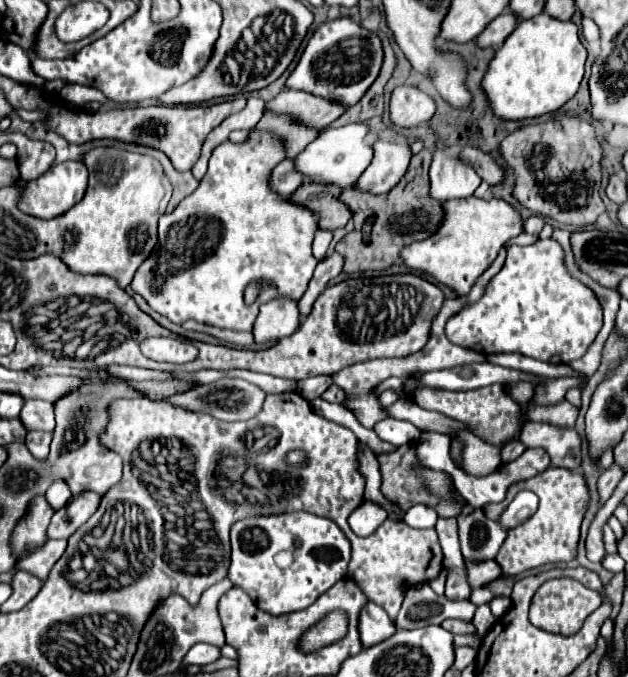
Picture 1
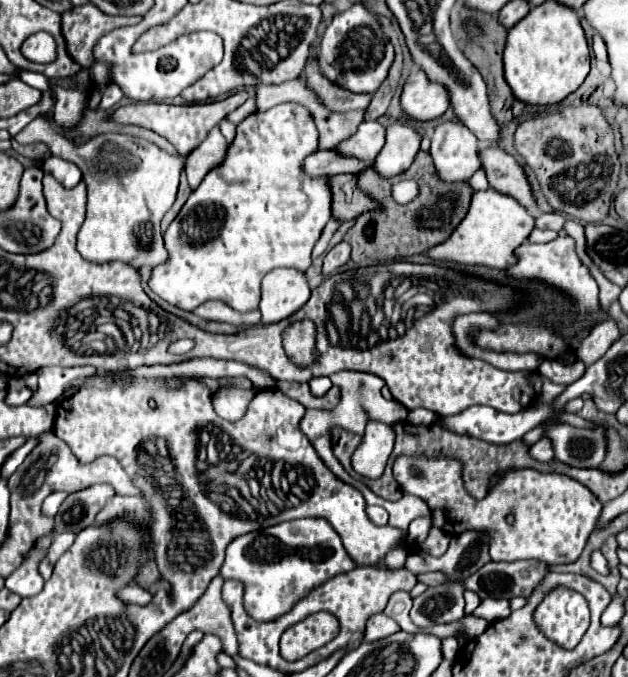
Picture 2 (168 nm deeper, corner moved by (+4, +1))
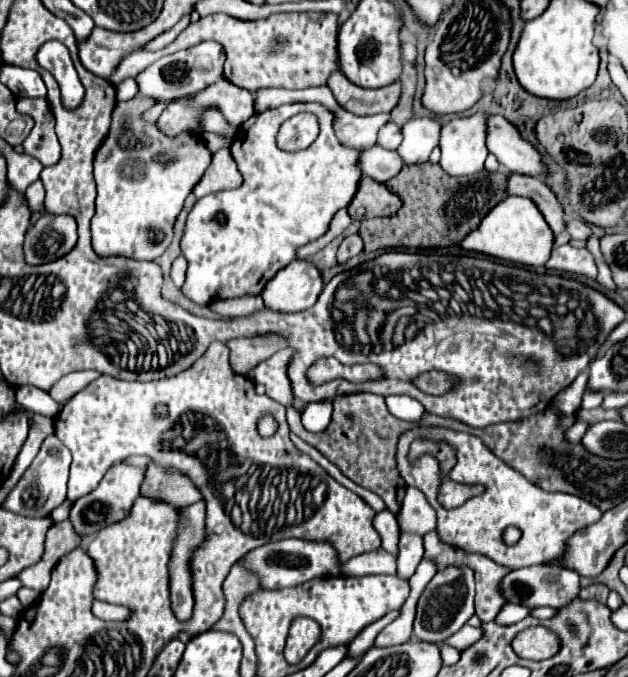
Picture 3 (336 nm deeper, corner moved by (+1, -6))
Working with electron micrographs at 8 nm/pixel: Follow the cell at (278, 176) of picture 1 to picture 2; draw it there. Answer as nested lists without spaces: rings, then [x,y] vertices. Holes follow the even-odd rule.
[[[319,149],[315,155],[309,155],[305,161],[307,175],[337,175],[337,173],[361,173],[367,167],[373,167],[375,161],[345,159],[335,149]]]

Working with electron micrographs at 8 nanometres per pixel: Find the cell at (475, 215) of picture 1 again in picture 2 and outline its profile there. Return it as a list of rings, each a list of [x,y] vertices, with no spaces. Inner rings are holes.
[[[489,187],[485,191],[477,191],[475,199],[471,201],[469,213],[463,219],[463,223],[451,233],[451,237],[439,247],[433,247],[427,251],[427,255],[435,261],[453,261],[461,263],[465,267],[495,267],[495,269],[507,269],[517,263],[515,249],[519,243],[525,243],[529,233],[535,229],[535,217],[527,213],[527,209],[517,203],[513,197],[499,193],[497,189]]]

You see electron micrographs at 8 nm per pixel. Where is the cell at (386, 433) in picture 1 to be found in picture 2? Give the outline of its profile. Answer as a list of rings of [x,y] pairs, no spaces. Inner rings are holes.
[[[371,421],[365,429],[365,435],[359,447],[351,457],[351,465],[355,467],[355,471],[369,479],[381,477],[385,463],[393,451],[393,441],[395,441],[395,435],[389,425]]]

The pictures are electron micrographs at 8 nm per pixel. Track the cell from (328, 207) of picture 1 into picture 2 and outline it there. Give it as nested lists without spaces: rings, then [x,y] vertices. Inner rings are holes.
[[[333,175],[329,177],[329,185],[333,191],[333,217],[339,221],[357,219],[361,213],[381,207],[359,189],[355,175]]]

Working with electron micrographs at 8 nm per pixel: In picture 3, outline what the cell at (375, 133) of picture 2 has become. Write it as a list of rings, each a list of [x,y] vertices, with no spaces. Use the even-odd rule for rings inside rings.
[[[388,122],[386,126],[382,126],[382,128],[378,130],[378,140],[376,140],[378,146],[382,146],[382,148],[386,148],[386,150],[396,150],[396,148],[400,146],[400,142],[402,142],[400,126]]]

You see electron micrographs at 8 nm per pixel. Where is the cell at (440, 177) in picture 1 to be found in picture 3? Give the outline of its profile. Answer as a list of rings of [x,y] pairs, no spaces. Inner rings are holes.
[[[482,112],[472,114],[468,118],[454,118],[454,120],[446,122],[440,132],[440,150],[442,150],[440,166],[442,166],[442,170],[446,170],[446,174],[450,174],[450,176],[470,176],[470,174],[476,174],[478,170],[482,170],[484,160],[488,156],[484,138],[486,138],[486,114],[482,114]]]

